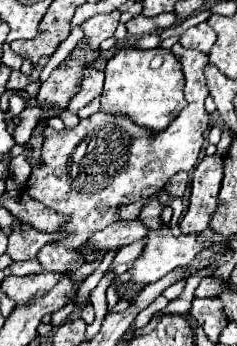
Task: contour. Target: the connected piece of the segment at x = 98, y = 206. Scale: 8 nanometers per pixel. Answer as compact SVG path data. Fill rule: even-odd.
M179 42L171 50L182 64L188 106L164 132L148 132L122 114L106 112L96 112L86 120L80 120L74 130L44 130L42 164L32 168L24 192L68 218L58 230L64 232L66 238L56 240L54 244L76 250L94 232L118 222L122 204L154 196L176 172L188 172L196 164L204 144L204 130L208 128L208 112L204 110L204 100L208 96L204 76L208 54L186 49Z

